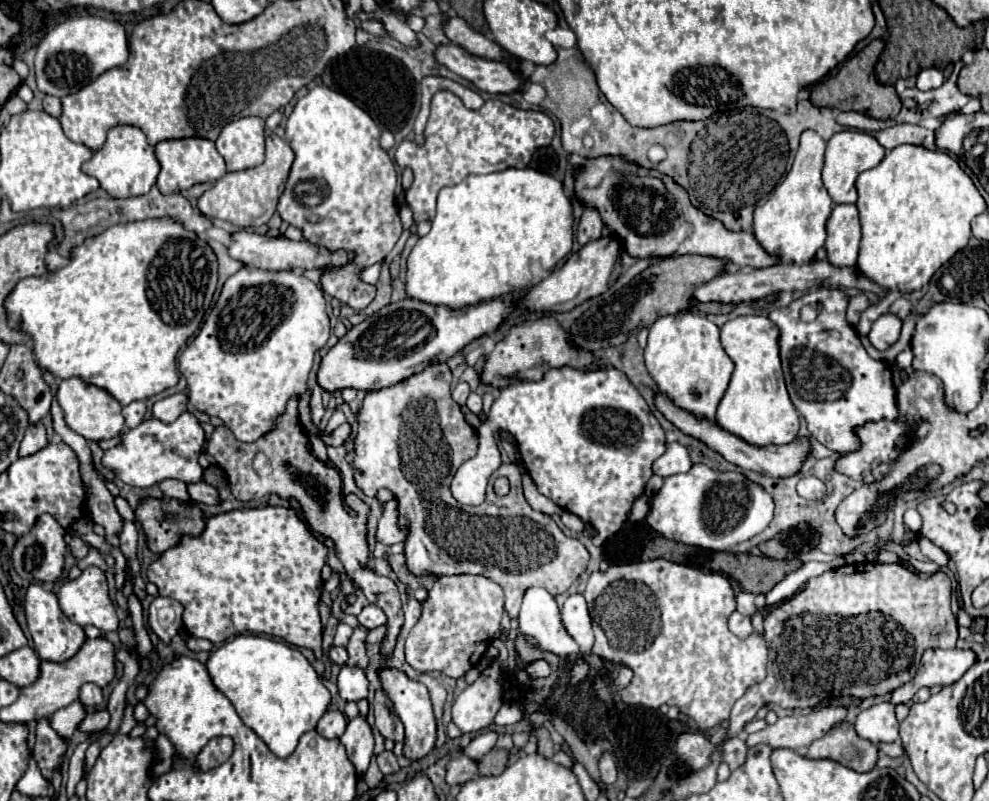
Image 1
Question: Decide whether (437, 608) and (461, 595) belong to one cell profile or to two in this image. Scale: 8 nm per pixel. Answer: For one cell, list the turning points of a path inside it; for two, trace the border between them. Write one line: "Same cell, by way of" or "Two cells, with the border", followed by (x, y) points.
Same cell, by way of (448, 596)

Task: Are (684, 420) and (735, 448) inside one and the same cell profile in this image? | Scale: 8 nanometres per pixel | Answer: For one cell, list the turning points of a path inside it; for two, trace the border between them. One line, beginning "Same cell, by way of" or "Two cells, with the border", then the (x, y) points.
Same cell, by way of (710, 437)

